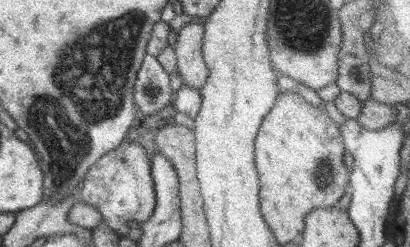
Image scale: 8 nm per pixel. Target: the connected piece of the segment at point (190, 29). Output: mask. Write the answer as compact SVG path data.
M189 22L181 27L175 42L178 75L189 88L199 89L207 81L208 71L203 63L204 23Z

